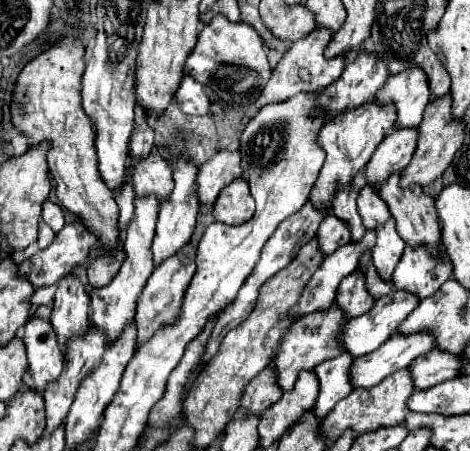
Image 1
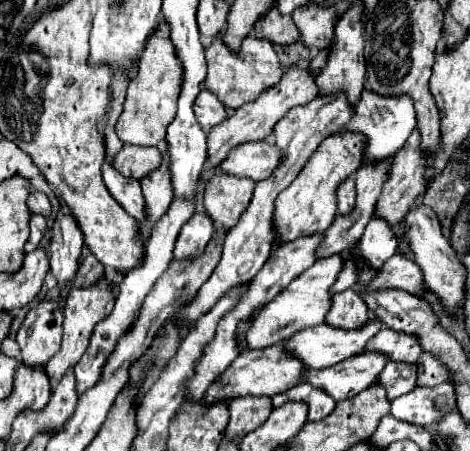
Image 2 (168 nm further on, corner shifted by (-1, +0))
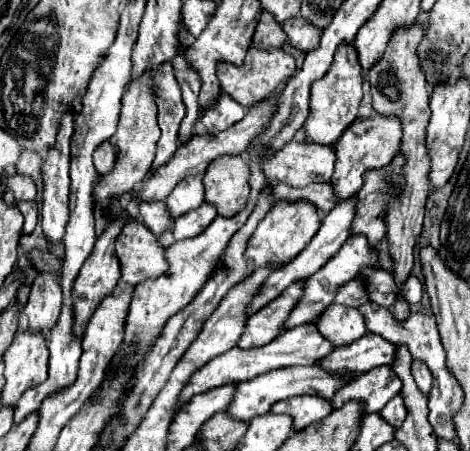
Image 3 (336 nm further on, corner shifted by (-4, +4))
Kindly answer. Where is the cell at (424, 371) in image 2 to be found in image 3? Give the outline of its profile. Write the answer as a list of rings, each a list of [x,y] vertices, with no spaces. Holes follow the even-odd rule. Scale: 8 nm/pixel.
[[[413,360],[411,372],[413,372],[413,376],[415,376],[415,382],[417,382],[419,390],[421,390],[423,394],[429,394],[431,386],[433,386],[433,374],[431,374],[431,370],[427,368],[427,364],[421,362],[421,360]]]

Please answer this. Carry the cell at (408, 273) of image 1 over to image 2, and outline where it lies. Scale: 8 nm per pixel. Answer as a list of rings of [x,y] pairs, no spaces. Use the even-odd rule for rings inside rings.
[[[394,254],[380,270],[376,270],[376,276],[372,278],[372,284],[366,288],[366,292],[400,288],[410,294],[422,296],[424,294],[422,284],[424,284],[424,278],[420,268],[408,256]]]

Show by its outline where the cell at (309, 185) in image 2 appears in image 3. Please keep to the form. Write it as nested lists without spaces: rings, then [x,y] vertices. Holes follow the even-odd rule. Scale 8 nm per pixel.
[[[277,200],[271,208],[271,212],[267,212],[267,216],[259,222],[259,228],[255,230],[255,236],[251,236],[251,244],[247,244],[247,256],[251,256],[251,260],[255,260],[255,268],[267,264],[267,262],[275,262],[275,264],[285,264],[289,260],[293,260],[315,236],[315,232],[321,226],[321,216],[319,216],[319,208],[307,200]]]

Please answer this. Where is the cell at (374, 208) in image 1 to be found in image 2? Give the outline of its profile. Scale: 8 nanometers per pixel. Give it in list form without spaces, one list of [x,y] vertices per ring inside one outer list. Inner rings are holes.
[[[354,176],[344,180],[340,188],[336,188],[336,198],[338,198],[338,214],[350,214],[356,202],[356,188],[354,188]]]

